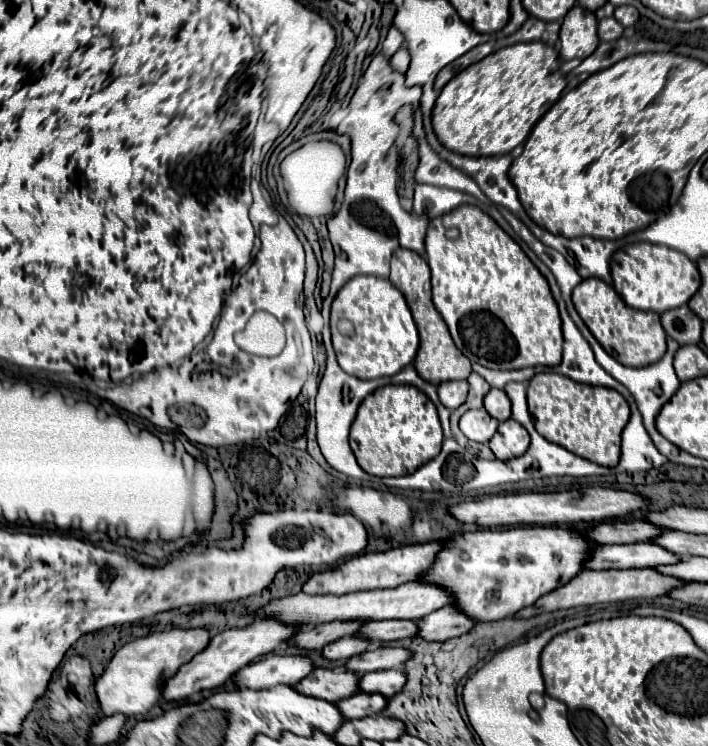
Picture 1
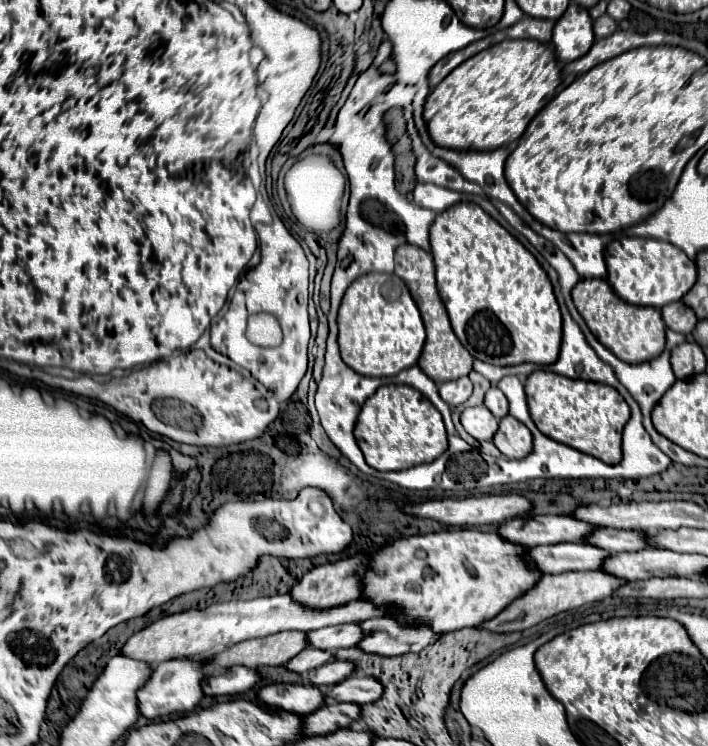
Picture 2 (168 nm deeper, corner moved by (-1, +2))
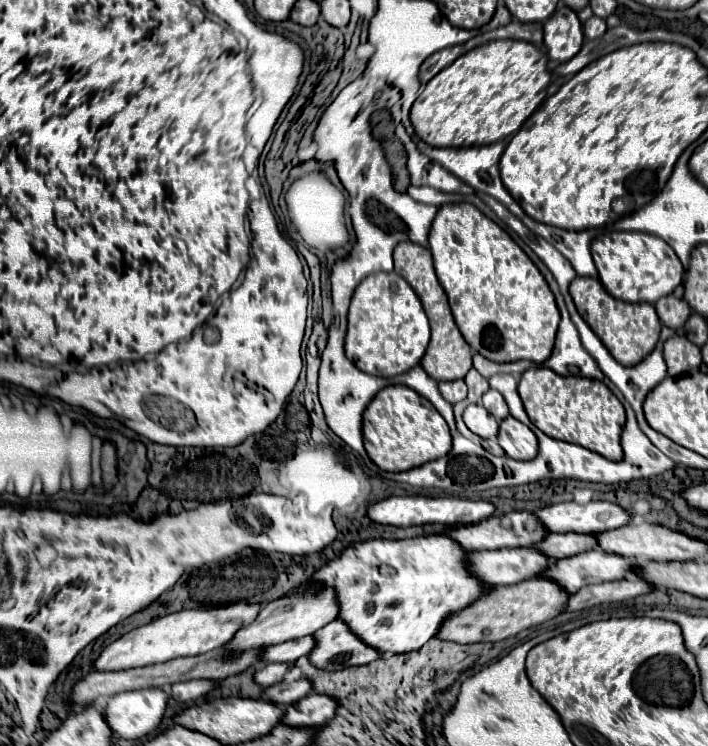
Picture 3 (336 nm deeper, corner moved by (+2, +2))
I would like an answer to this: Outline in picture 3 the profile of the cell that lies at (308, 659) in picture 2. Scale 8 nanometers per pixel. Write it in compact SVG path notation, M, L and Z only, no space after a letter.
M265 664L265 666L257 666L255 674L253 674L253 680L263 686L263 688L269 688L277 682L283 680L283 676L291 670L293 666L291 664Z

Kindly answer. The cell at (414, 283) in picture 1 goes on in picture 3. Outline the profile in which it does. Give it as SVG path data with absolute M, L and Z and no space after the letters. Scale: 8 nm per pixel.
M399 242L395 246L395 252L393 252L393 260L395 260L395 272L399 276L403 276L411 288L419 294L423 306L425 306L425 312L429 316L429 322L431 322L431 342L429 342L429 348L421 360L421 366L427 370L427 374L431 378L435 378L437 382L441 380L459 380L459 378L465 378L465 374L471 370L471 346L465 342L465 338L461 336L455 320L453 320L453 314L451 314L451 308L449 308L449 302L447 302L447 294L445 290L441 288L437 276L435 276L435 270L433 270L433 260L431 260L431 252L429 248L423 248L419 244L413 244L413 242Z

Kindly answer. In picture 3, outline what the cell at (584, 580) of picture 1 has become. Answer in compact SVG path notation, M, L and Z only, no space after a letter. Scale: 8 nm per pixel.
M531 578L515 586L495 586L483 592L471 606L465 606L463 610L447 616L439 628L437 638L459 644L499 642L561 614L567 598L569 594L563 588L545 578Z

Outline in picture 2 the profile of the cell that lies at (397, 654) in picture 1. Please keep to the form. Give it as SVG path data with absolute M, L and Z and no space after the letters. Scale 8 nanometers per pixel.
M334 660L328 662L316 670L310 672L310 682L324 688L324 686L332 686L336 682L342 682L344 678L354 674L354 666L350 666L350 662L342 662L342 660Z

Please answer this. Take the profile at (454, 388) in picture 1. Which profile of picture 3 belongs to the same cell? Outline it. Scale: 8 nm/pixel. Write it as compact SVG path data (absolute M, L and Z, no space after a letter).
M453 380L453 382L439 382L439 390L443 398L451 404L461 402L467 396L467 386L463 380Z

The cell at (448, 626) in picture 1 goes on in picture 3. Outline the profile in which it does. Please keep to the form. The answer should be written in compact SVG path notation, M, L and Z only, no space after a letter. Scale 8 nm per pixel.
M339 620L329 622L327 626L319 628L315 634L315 650L307 656L311 664L315 664L317 654L317 668L327 672L345 670L349 666L363 666L373 662L379 652L371 650Z

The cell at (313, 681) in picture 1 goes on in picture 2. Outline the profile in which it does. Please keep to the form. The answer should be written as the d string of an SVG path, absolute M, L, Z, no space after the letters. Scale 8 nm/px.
M268 684L258 692L258 702L268 708L284 708L296 714L310 714L326 702L326 692L314 684Z

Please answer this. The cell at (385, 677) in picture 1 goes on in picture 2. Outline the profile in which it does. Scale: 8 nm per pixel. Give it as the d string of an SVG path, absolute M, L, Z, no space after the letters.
M350 676L334 686L326 688L328 698L336 698L338 702L354 702L366 704L382 698L382 684L374 682L374 678L366 676Z

